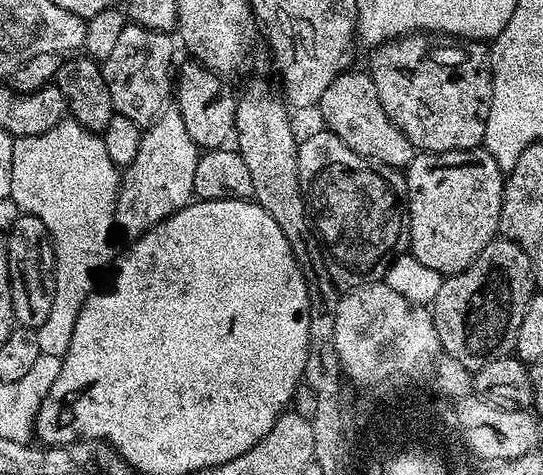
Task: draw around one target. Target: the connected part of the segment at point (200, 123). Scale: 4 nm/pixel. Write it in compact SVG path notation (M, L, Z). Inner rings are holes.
M186 60L176 70L176 108L184 116L188 136L192 136L203 151L216 150L227 145L235 137L234 121L238 99L236 90L229 86L227 79L199 62ZM178 98L178 102L177 102Z

